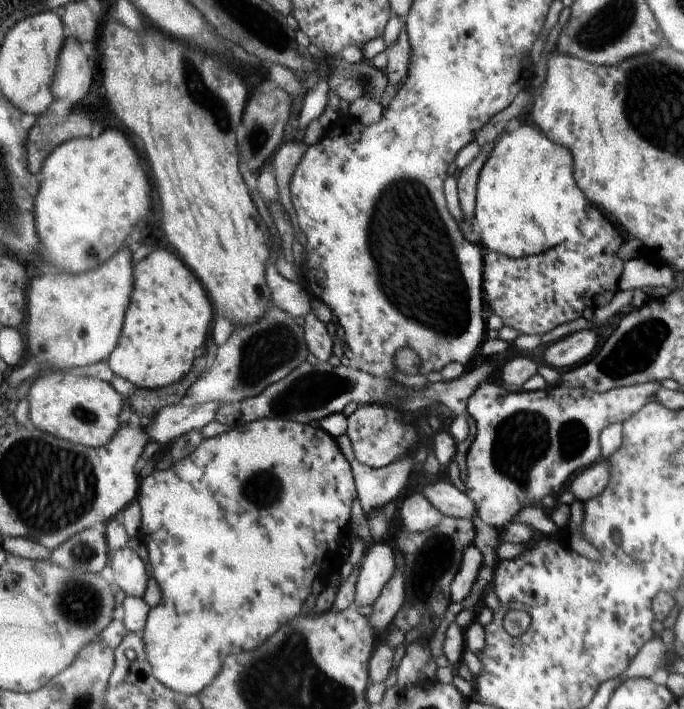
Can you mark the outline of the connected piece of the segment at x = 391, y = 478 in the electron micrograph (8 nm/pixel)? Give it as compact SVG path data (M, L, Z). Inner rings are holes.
M342 434L337 439L338 446L352 469L357 498L366 516L371 510L392 503L402 492L412 470L411 456L397 459L391 465L375 469L362 464L355 455L349 438Z

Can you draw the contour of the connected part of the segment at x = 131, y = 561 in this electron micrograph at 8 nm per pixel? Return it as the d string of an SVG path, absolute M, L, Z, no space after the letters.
M130 545L114 550L109 565L114 572L113 581L120 588L121 597L143 596L148 586L148 572L144 562Z

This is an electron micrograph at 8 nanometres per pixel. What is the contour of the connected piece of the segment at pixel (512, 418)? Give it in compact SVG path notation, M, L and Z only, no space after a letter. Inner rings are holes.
M482 381L470 395L466 411L474 418L476 435L466 457L466 480L464 492L475 504L477 515L496 530L512 522L521 508L541 505L544 496L557 498L568 490L572 480L585 468L596 464L601 458L599 436L603 428L612 423L623 423L644 406L654 400L661 383L648 381L629 387L618 387L605 393L585 388L566 388L560 384L548 384L542 390L508 391L500 384Z

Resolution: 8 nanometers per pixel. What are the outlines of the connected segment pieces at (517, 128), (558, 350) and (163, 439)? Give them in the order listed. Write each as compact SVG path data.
M515 123L511 129L504 132L504 134L502 134L502 136L497 140L497 143L493 146L491 153L484 161L479 172L477 191L475 194L474 218L478 223L480 230L481 248L519 259L520 257L546 252L549 248L558 247L559 244L562 243L572 244L572 236L578 238L578 225L582 218L584 218L584 214L586 214L586 206L588 206L588 202L586 202L584 194L580 192L580 188L578 188L576 182L574 182L570 150L566 150L566 147L563 147L562 145L553 143L540 129L534 128L534 126Z
M593 331L575 332L554 341L544 352L544 360L561 371L583 364L597 349L596 334Z
M218 401L209 403L185 403L166 405L155 416L149 429L145 431L152 441L161 445L173 442L179 436L190 431L200 431L206 424L215 420L215 414L221 404Z

